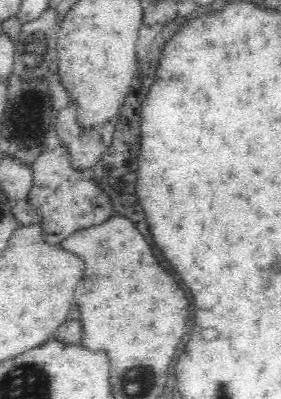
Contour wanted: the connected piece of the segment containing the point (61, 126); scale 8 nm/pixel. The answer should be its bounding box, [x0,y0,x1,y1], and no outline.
[53,102,108,171]

